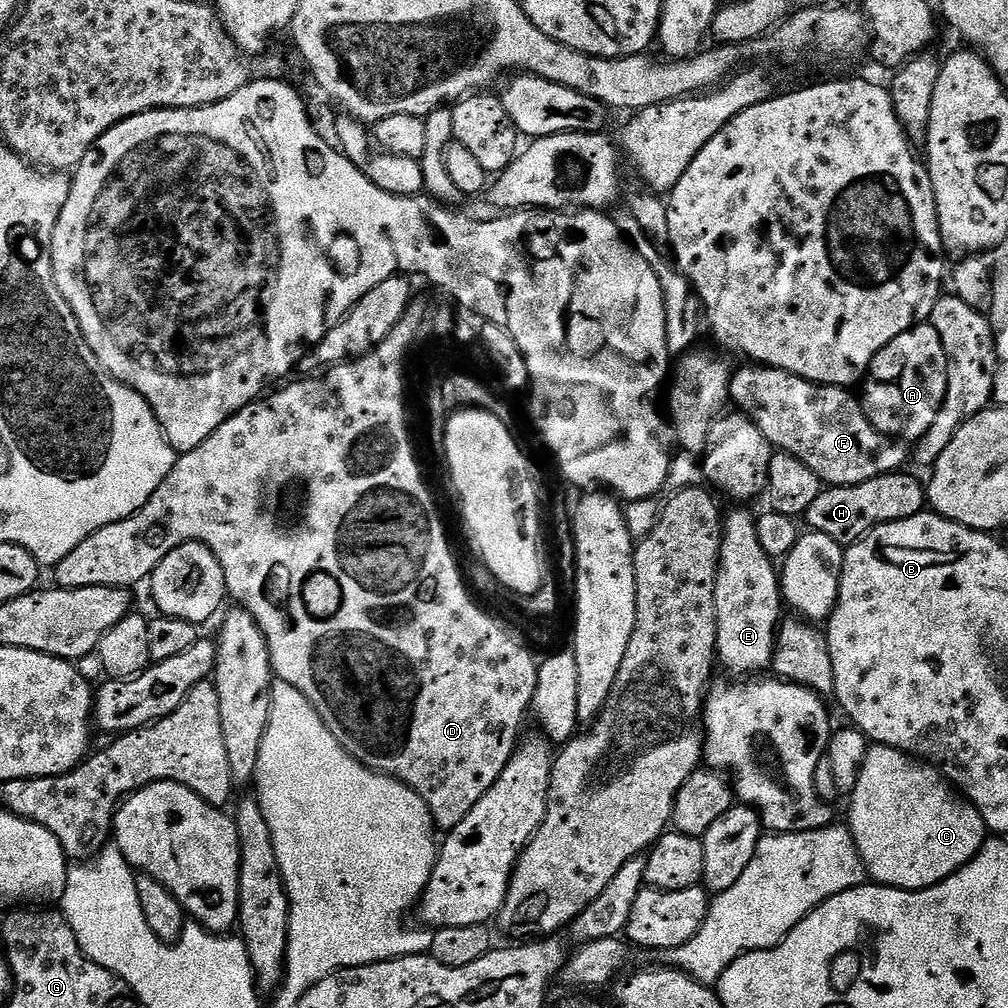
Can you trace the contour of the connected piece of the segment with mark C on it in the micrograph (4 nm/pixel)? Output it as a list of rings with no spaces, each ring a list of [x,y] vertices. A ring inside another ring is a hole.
[[[872,744],[869,747],[858,786],[854,786],[850,800],[852,805],[848,808],[846,824],[852,829],[852,837],[867,875],[875,883],[885,884],[887,888],[913,892],[934,886],[966,866],[966,862],[978,854],[986,839],[984,819],[976,807],[959,795],[936,768],[885,744]]]

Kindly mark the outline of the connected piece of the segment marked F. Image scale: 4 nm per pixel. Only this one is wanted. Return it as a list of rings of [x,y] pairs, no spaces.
[[[748,366],[752,368],[740,368],[731,373],[732,381],[730,382],[730,400],[733,405],[737,404],[739,411],[750,417],[751,420],[758,426],[758,430],[762,430],[762,434],[766,434],[768,441],[772,443],[773,449],[790,454],[794,458],[798,458],[802,462],[806,462],[806,466],[810,466],[810,470],[814,470],[814,474],[818,474],[821,485],[841,488],[842,486],[854,486],[858,482],[870,482],[870,478],[881,476],[887,472],[899,472],[905,467],[904,464],[910,460],[910,452],[908,452],[903,443],[889,442],[885,437],[880,435],[880,432],[873,424],[868,421],[868,415],[864,413],[863,403],[859,399],[856,400],[851,395],[853,394],[846,388],[834,388],[830,384],[815,384],[809,380],[804,380],[800,376],[795,376],[789,372],[783,372],[777,368],[765,368],[763,366]]]

